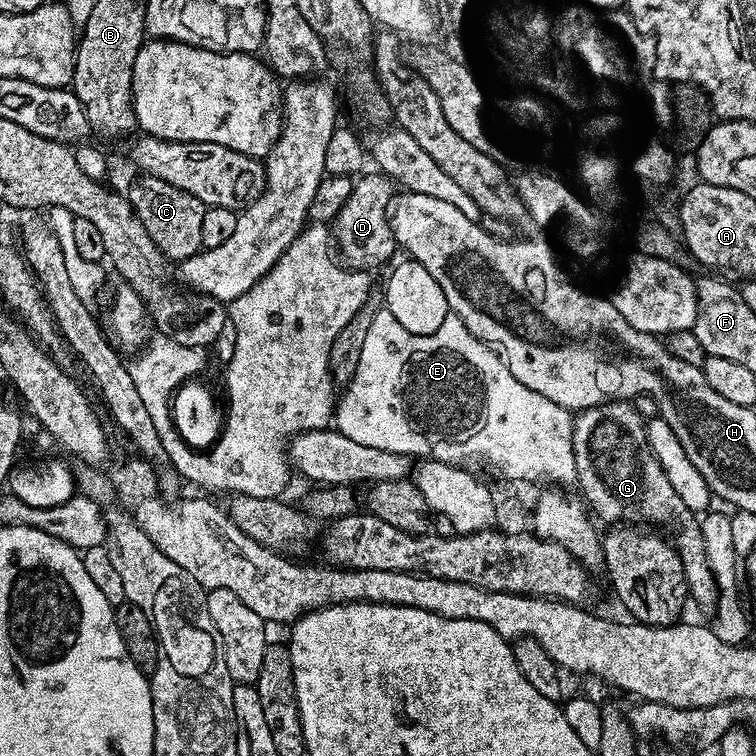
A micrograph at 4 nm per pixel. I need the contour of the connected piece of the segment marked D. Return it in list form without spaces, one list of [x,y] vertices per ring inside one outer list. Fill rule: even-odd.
[[[372,170],[369,176],[363,176],[361,175],[353,183],[352,193],[334,221],[334,227],[336,227],[334,244],[338,249],[339,259],[353,270],[380,268],[395,252],[398,252],[390,219],[390,205],[394,199],[394,191],[392,192],[394,181],[391,176],[379,170]]]

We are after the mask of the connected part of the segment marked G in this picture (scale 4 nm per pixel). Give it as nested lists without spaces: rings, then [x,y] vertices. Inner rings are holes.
[[[608,400],[575,413],[572,445],[579,495],[597,517],[600,515],[604,520],[612,520],[608,522],[647,522],[676,532],[674,547],[682,558],[689,597],[702,607],[711,609],[717,602],[717,586],[707,560],[701,521],[670,486],[662,466],[646,447],[645,425],[646,420],[636,413],[631,403],[622,400]]]

